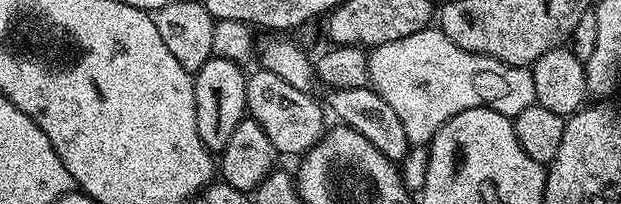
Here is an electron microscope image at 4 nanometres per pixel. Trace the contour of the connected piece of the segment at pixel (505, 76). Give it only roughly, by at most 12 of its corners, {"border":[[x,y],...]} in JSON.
{"border":[[439,27],[375,46],[368,85],[409,146],[484,105],[536,104],[531,68],[462,51]]}

